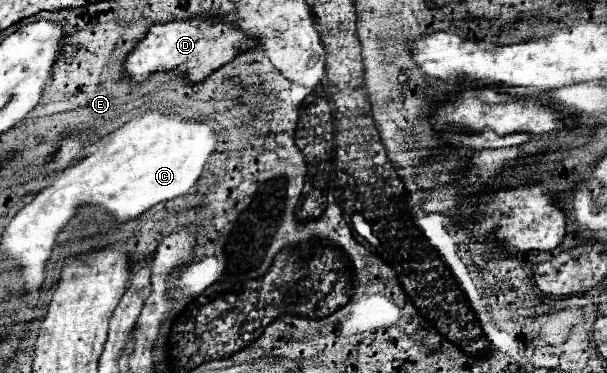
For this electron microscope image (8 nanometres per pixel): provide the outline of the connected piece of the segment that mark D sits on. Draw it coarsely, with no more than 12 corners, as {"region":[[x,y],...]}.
{"region":[[218,19],[156,23],[128,53],[122,77],[160,71],[204,81],[256,47]]}

